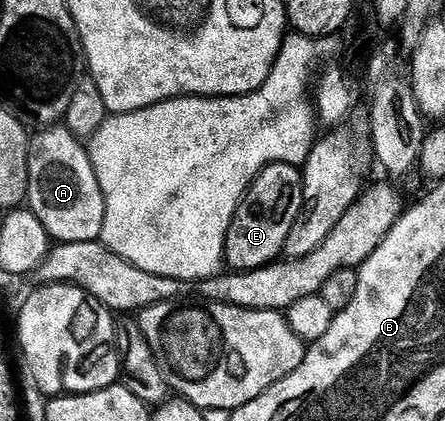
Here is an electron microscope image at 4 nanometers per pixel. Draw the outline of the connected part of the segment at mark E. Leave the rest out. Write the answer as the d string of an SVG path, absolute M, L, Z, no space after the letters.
M274 163L256 177L227 234L226 262L236 272L255 271L276 262L303 214L303 172L294 163Z

